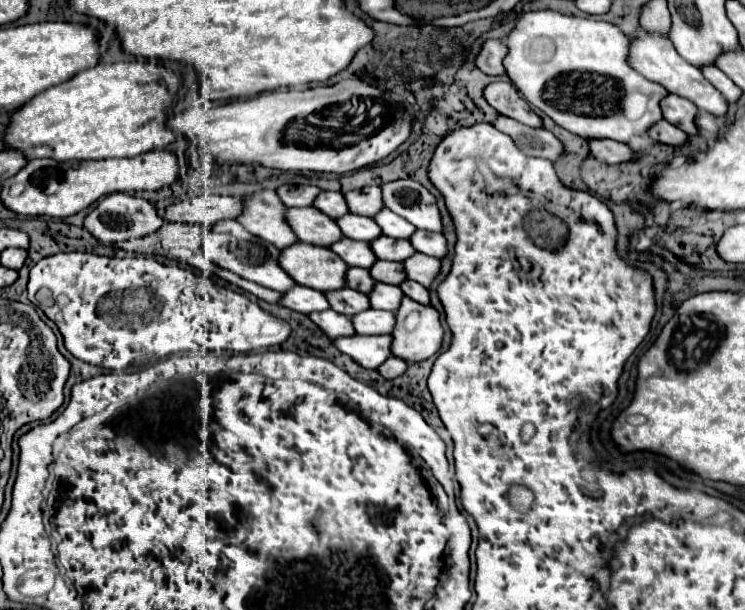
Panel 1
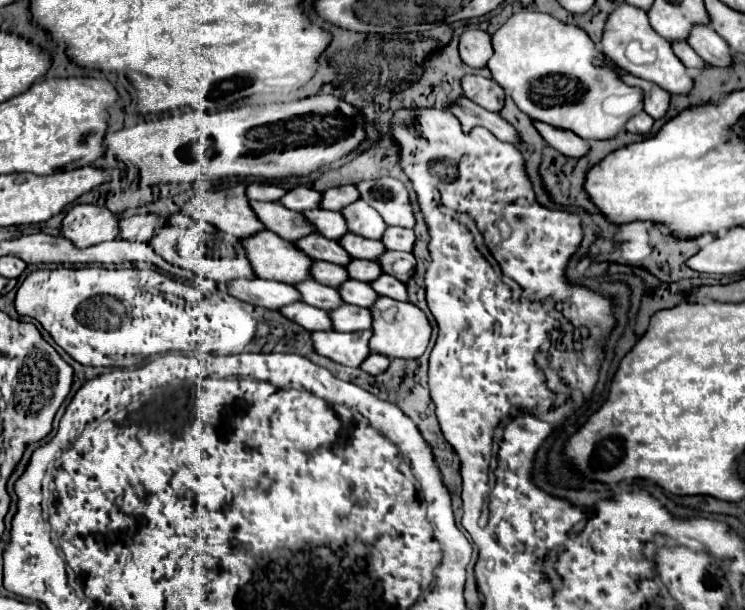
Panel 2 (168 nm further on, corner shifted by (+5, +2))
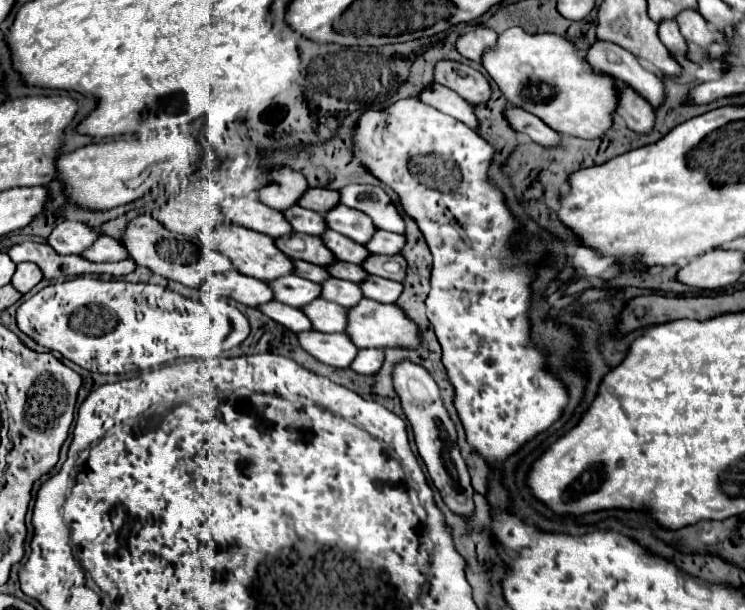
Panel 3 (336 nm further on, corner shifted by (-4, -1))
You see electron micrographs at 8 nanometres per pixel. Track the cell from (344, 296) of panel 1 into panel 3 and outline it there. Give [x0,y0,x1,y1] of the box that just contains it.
[268,275,320,309]

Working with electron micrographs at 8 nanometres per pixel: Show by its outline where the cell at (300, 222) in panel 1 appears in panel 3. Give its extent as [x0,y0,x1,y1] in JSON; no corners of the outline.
[220,197,292,239]

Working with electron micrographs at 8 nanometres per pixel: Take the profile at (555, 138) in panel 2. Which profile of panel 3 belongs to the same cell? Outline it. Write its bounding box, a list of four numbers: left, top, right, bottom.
[504,105,560,147]

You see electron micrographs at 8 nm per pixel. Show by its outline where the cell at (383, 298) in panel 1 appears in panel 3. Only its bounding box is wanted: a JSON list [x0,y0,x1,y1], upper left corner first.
[322,279,362,309]

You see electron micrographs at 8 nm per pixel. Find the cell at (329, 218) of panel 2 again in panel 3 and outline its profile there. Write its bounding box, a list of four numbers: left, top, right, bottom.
[284,205,326,235]

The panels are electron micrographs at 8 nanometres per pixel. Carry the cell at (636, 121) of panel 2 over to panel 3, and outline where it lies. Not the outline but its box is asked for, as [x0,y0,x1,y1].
[614,79,654,133]

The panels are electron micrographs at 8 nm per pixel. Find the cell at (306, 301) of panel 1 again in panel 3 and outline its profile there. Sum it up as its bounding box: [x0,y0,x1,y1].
[200,271,272,307]

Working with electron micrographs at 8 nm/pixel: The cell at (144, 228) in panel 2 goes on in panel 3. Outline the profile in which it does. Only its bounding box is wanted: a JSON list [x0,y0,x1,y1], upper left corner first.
[80,235,128,263]

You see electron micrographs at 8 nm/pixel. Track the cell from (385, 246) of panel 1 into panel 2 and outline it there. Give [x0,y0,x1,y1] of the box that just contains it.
[341,234,387,260]

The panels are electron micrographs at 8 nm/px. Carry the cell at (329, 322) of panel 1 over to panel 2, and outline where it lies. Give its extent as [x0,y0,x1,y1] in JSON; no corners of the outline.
[279,302,333,332]

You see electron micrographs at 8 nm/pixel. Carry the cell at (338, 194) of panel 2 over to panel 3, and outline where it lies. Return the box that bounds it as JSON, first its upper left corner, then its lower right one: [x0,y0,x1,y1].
[300,187,340,215]

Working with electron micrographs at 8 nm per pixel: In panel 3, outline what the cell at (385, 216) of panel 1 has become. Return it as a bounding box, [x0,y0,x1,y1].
[324,205,376,245]

